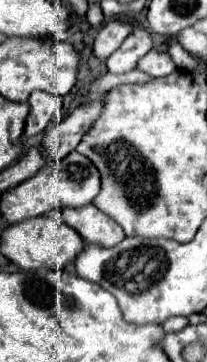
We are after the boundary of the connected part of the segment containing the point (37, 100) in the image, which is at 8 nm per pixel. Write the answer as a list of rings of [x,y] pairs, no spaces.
[[[34,92],[28,98],[28,104],[30,104],[30,112],[24,126],[24,136],[40,134],[54,120],[54,116],[60,112],[62,106],[58,96],[46,92]]]

